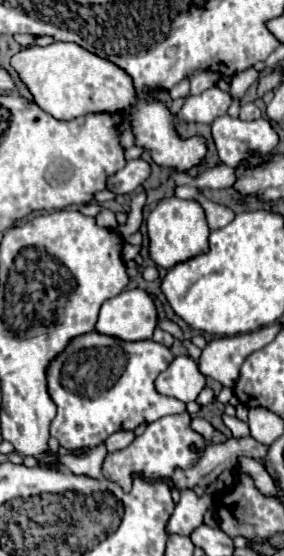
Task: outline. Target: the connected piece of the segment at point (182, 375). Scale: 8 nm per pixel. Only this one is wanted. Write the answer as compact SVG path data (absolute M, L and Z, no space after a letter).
M190 356L174 358L172 364L156 378L156 390L160 394L182 402L196 400L204 384L206 384L206 378Z

